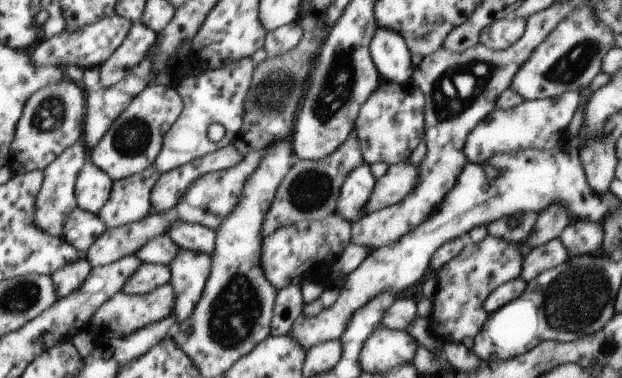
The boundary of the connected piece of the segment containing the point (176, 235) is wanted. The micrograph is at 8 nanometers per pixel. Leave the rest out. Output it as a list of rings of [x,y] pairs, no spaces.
[[[174,223],[166,235],[187,251],[211,256],[215,249],[215,232],[199,224]]]

